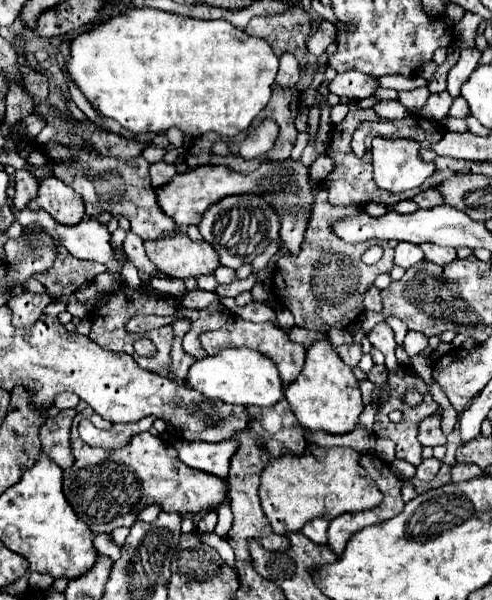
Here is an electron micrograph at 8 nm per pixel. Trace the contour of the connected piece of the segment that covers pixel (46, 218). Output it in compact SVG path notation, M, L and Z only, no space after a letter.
M25 208L23 216L19 216L19 222L23 226L39 222L47 234L63 244L75 258L105 264L111 272L121 270L121 264L117 262L111 246L111 234L107 232L107 226L95 218L85 218L77 226L59 226L49 214Z

